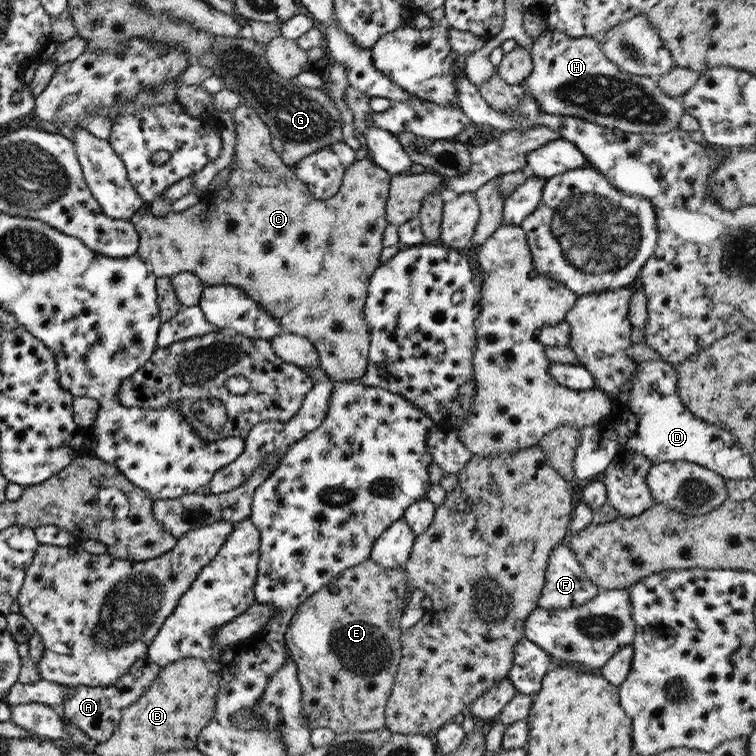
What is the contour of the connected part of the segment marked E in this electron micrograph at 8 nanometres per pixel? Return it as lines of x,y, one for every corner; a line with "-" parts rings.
372,558
367,559
352,568
344,570
337,577
332,577
331,581
322,588
319,588
314,594
311,594
294,612
294,616
288,623
285,633
285,646
291,654
291,659
295,662
297,668
298,680
301,684
303,699
301,700
303,712
307,718
309,728
330,728
335,734
353,733
360,731
375,731
376,729
385,728
385,706
386,701
391,693
391,688
396,681
397,668
402,658
401,641
402,627
400,620
405,611
405,590
407,589
407,580
405,570
402,567
395,569
385,569
383,566
377,565

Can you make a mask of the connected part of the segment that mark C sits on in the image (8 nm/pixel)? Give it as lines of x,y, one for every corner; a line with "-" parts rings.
241,103
240,107
232,110
234,120
237,122
237,141
236,150
234,150
234,159
232,159
231,177
223,189
218,193
212,193
204,200
192,207
186,208
182,212
170,211
164,216
157,217
152,211
150,205
143,206
137,210
129,221
136,227
139,236
139,245
137,255
151,267
151,271
157,277
173,277
178,273
195,274
205,286
214,285
232,285
237,286
246,294
249,294
259,306
261,306
268,314
271,314
282,328
286,329
286,333
300,335
308,339
317,348
320,358
321,368
327,375
336,382
354,381
366,374
367,360
369,356
370,333
369,326
365,321
365,302
367,299
368,282
372,273
377,269
380,263
380,252
384,247
383,232
389,225
386,220
385,206
389,195
389,186
391,174
380,168
370,158
354,161
346,168
344,176
342,176
342,184
340,190
326,200
320,200
313,197
309,188
302,182
295,173
294,167
284,164
281,156
278,156
270,145
273,137
270,134
268,126
259,117
259,114
250,106

